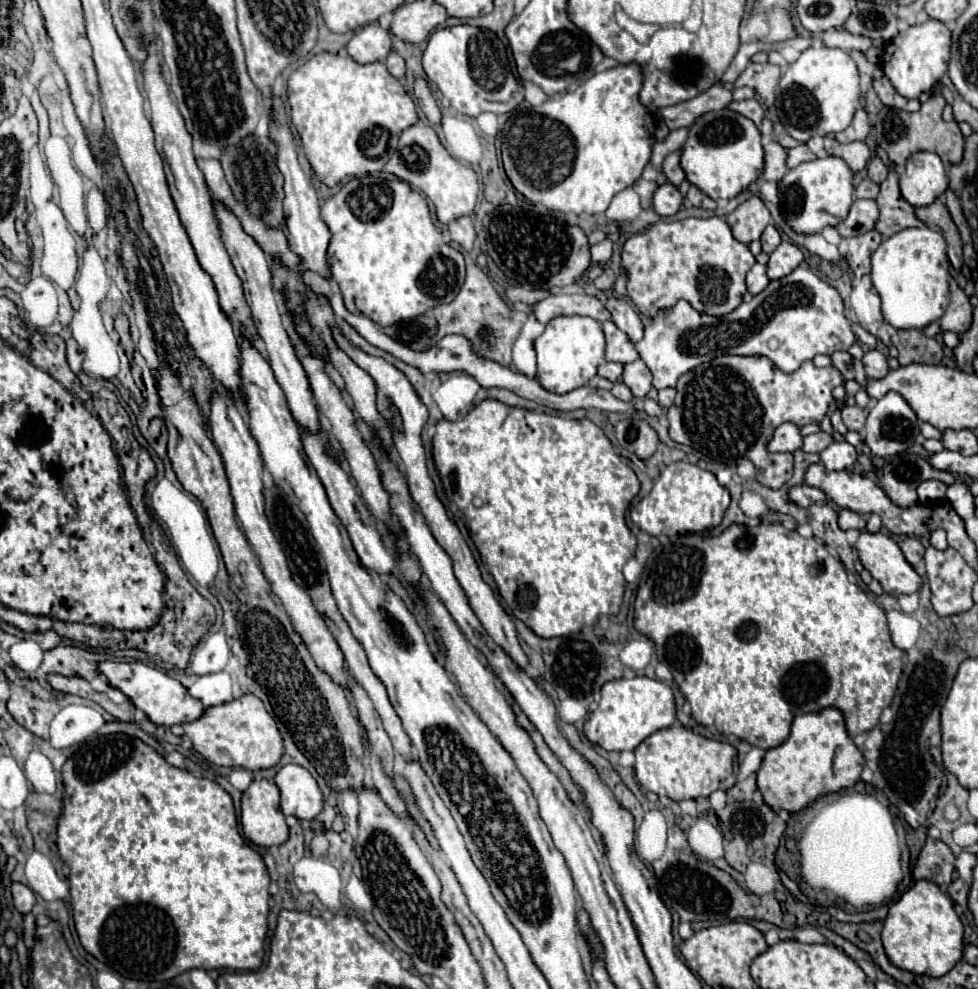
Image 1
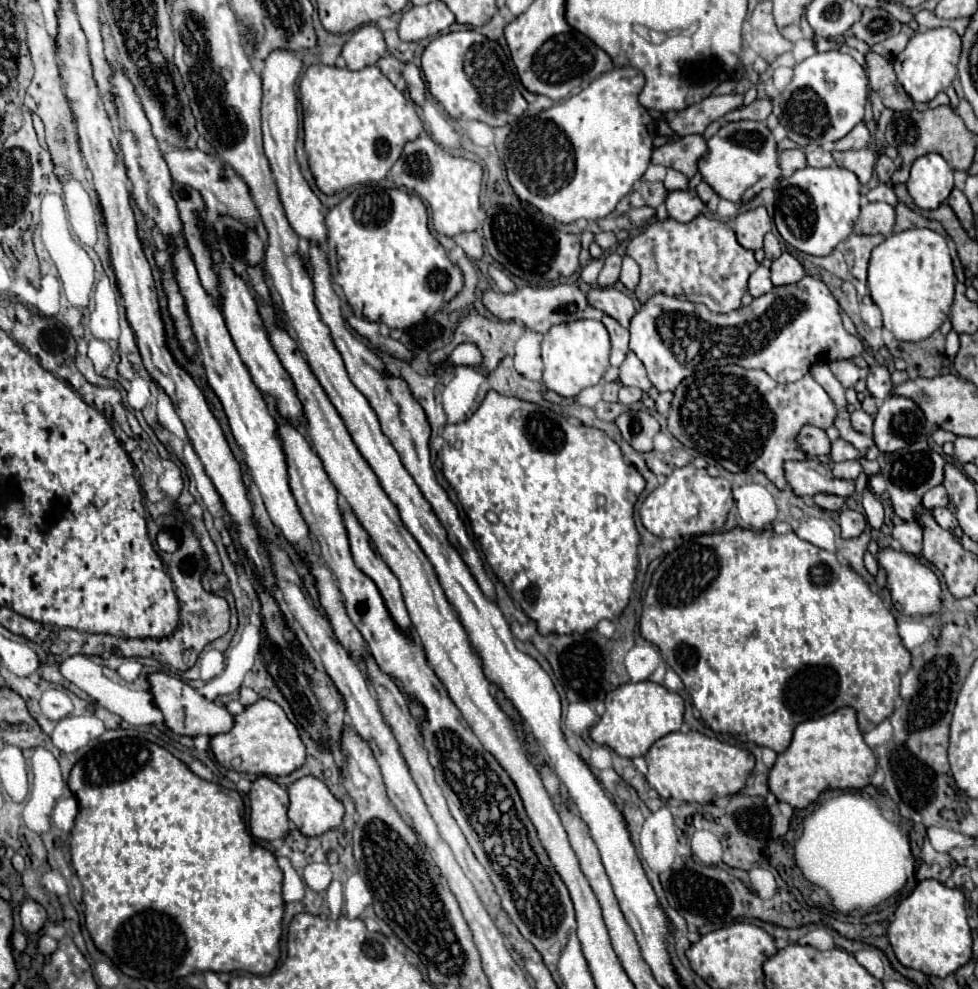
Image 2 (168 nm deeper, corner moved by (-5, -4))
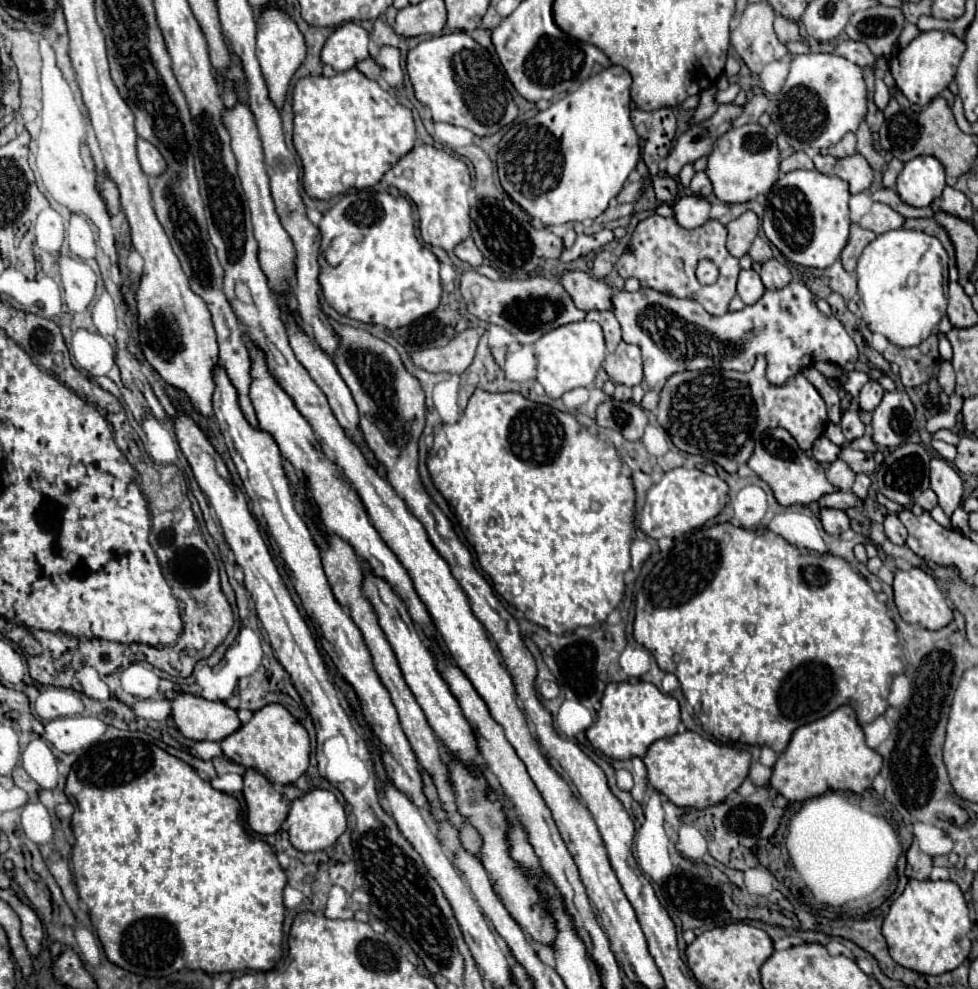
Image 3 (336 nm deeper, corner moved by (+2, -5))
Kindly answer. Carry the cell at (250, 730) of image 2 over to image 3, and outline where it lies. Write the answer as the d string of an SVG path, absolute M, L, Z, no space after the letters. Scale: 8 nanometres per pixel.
M276 703L256 711L250 723L242 725L236 733L226 737L220 745L228 759L232 759L238 765L260 771L268 781L278 785L296 783L296 779L306 773L308 761L310 761L308 731L284 705L276 705Z

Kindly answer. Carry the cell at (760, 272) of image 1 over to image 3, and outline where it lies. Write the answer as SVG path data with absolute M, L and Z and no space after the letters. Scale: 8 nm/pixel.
M750 269L750 271L740 271L740 277L738 277L738 287L736 287L740 299L746 303L746 305L752 305L756 303L762 295L764 295L764 285L760 281L760 275Z

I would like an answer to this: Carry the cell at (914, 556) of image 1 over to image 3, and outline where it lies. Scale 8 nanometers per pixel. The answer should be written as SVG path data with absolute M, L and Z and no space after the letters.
M890 513L886 519L884 519L884 533L886 533L886 537L894 543L894 545L904 545L904 541L906 541L906 527L900 523L900 519L898 519L898 515L894 515L894 513Z

